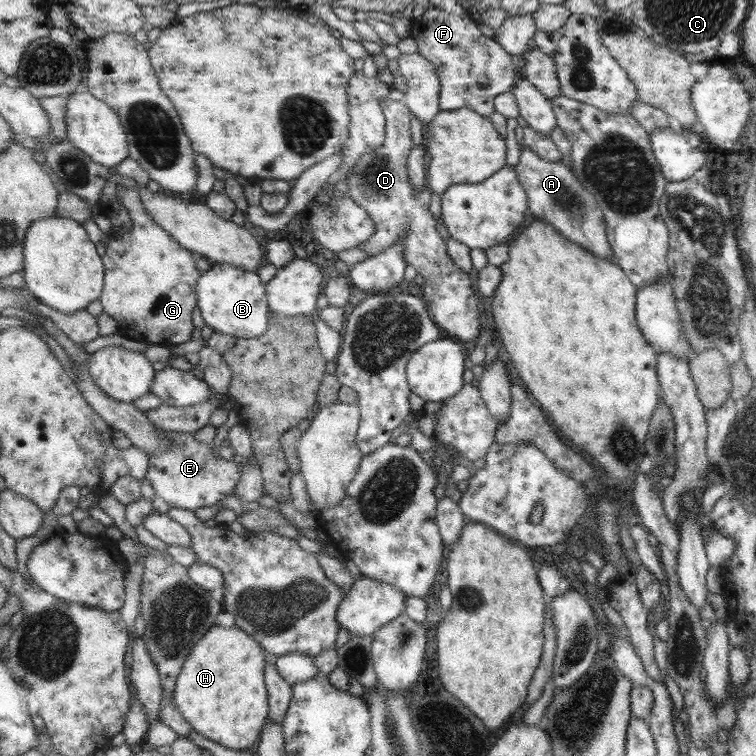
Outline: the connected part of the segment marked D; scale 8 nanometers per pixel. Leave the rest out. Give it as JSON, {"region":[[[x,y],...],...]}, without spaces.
{"region":[[[385,97],[383,100],[383,111],[386,116],[386,139],[376,150],[361,157],[359,164],[350,172],[347,179],[347,194],[367,210],[371,220],[376,223],[375,234],[359,246],[368,253],[368,257],[374,257],[393,246],[393,243],[401,241],[404,244],[405,260],[412,265],[425,280],[423,300],[429,304],[429,312],[433,315],[437,324],[441,325],[447,332],[448,337],[462,339],[469,345],[473,343],[473,338],[479,334],[479,320],[477,320],[477,298],[471,290],[471,280],[469,274],[463,272],[455,261],[451,258],[447,250],[446,241],[437,232],[437,218],[429,212],[429,202],[431,194],[429,190],[421,192],[412,184],[408,171],[408,160],[414,149],[413,138],[411,138],[411,120],[413,120],[412,109],[403,100],[395,101]]]}

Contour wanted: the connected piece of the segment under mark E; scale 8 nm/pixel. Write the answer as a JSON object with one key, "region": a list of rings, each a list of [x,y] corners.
{"region":[[[166,430],[171,441],[177,443],[173,452],[150,456],[149,474],[146,480],[153,484],[155,494],[166,500],[172,507],[195,511],[205,506],[215,506],[227,496],[237,496],[235,489],[243,479],[239,463],[217,456],[211,445],[197,442],[195,434],[181,434]]]}

